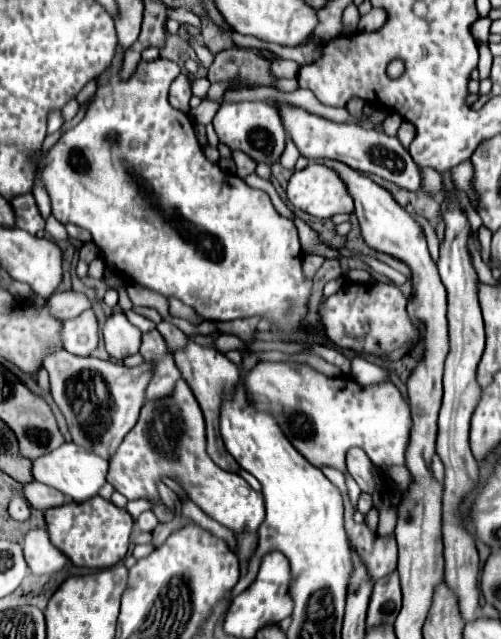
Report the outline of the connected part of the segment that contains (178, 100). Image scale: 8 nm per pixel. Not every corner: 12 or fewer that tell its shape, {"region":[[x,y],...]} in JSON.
{"region":[[181,72],[169,90],[169,102],[189,112],[189,78]]}

